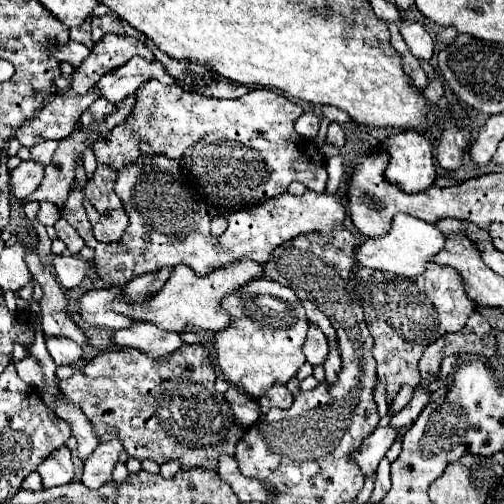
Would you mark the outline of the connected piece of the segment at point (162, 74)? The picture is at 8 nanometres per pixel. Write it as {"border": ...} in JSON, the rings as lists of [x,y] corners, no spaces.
{"border":[[[131,59],[123,67],[119,67],[115,73],[105,75],[99,81],[99,91],[103,97],[107,97],[111,103],[117,103],[125,99],[127,95],[133,95],[143,79],[159,79],[161,83],[175,83],[171,81],[171,75],[167,73],[165,65],[155,61],[145,61],[145,59]]]}

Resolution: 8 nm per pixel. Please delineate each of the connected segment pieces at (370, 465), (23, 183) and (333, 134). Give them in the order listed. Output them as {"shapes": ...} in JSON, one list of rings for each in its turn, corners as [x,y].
{"shapes":[[[[377,427],[357,451],[351,453],[351,459],[359,465],[365,477],[373,477],[377,471],[379,461],[385,457],[393,441],[397,439],[397,429],[391,427]]],[[[21,161],[17,169],[9,173],[9,189],[17,199],[25,199],[31,195],[39,183],[43,181],[43,165],[33,163],[33,161]]],[[[331,123],[329,125],[329,131],[327,131],[327,143],[331,143],[331,145],[335,145],[335,147],[343,147],[343,143],[345,143],[345,133],[343,129],[341,129],[341,125],[338,123]]]]}

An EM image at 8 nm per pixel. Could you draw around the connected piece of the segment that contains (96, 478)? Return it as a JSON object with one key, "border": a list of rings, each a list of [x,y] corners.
{"border":[[[111,439],[107,443],[97,445],[97,449],[85,461],[81,483],[89,489],[99,489],[101,485],[109,483],[111,481],[111,471],[117,463],[119,451],[121,451],[119,439]]]}

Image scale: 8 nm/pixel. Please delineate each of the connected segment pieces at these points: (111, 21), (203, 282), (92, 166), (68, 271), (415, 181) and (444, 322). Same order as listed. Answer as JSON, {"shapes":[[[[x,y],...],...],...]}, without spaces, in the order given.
{"shapes":[[[[113,13],[113,15],[103,15],[103,17],[93,17],[93,41],[97,43],[99,39],[103,39],[103,35],[107,33],[125,33],[121,27],[121,19]]],[[[249,259],[235,261],[235,263],[227,265],[223,271],[213,271],[211,275],[205,275],[205,277],[197,277],[189,267],[177,265],[171,279],[163,285],[161,291],[151,295],[151,299],[147,303],[129,305],[121,299],[115,299],[109,305],[109,309],[113,309],[115,313],[121,313],[121,315],[127,315],[131,319],[149,321],[149,323],[161,327],[163,331],[177,331],[177,333],[195,331],[195,329],[221,331],[223,327],[227,327],[227,323],[231,323],[229,315],[225,311],[219,311],[221,299],[227,293],[239,289],[243,283],[249,283],[249,281],[261,279],[261,277],[263,277],[263,265],[251,263]]],[[[88,148],[83,155],[83,164],[88,180],[93,178],[93,175],[97,169],[97,162],[92,148]]],[[[59,255],[59,257],[53,257],[53,269],[55,269],[57,281],[59,281],[65,289],[77,287],[79,281],[81,281],[89,271],[95,271],[93,261],[89,263],[89,261],[81,259],[79,255]]],[[[417,131],[391,135],[385,143],[381,143],[381,149],[385,149],[391,157],[385,171],[387,181],[405,193],[427,191],[437,179],[431,147],[431,141]]],[[[427,263],[425,273],[413,277],[401,277],[365,267],[353,267],[351,283],[359,295],[365,311],[365,323],[373,337],[373,357],[377,361],[377,381],[385,385],[385,401],[393,403],[403,385],[419,385],[417,363],[425,347],[447,333],[461,331],[469,315],[475,311],[473,301],[467,297],[463,279],[453,267]]]]}

